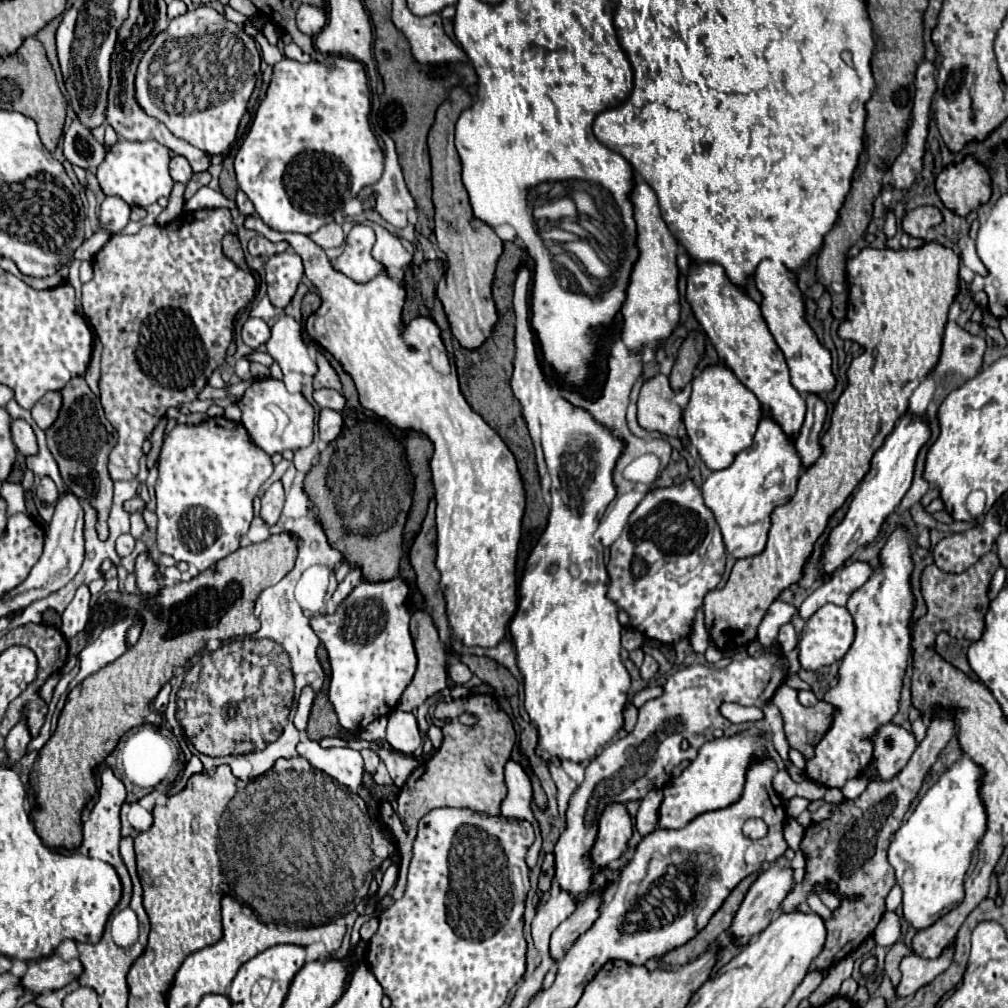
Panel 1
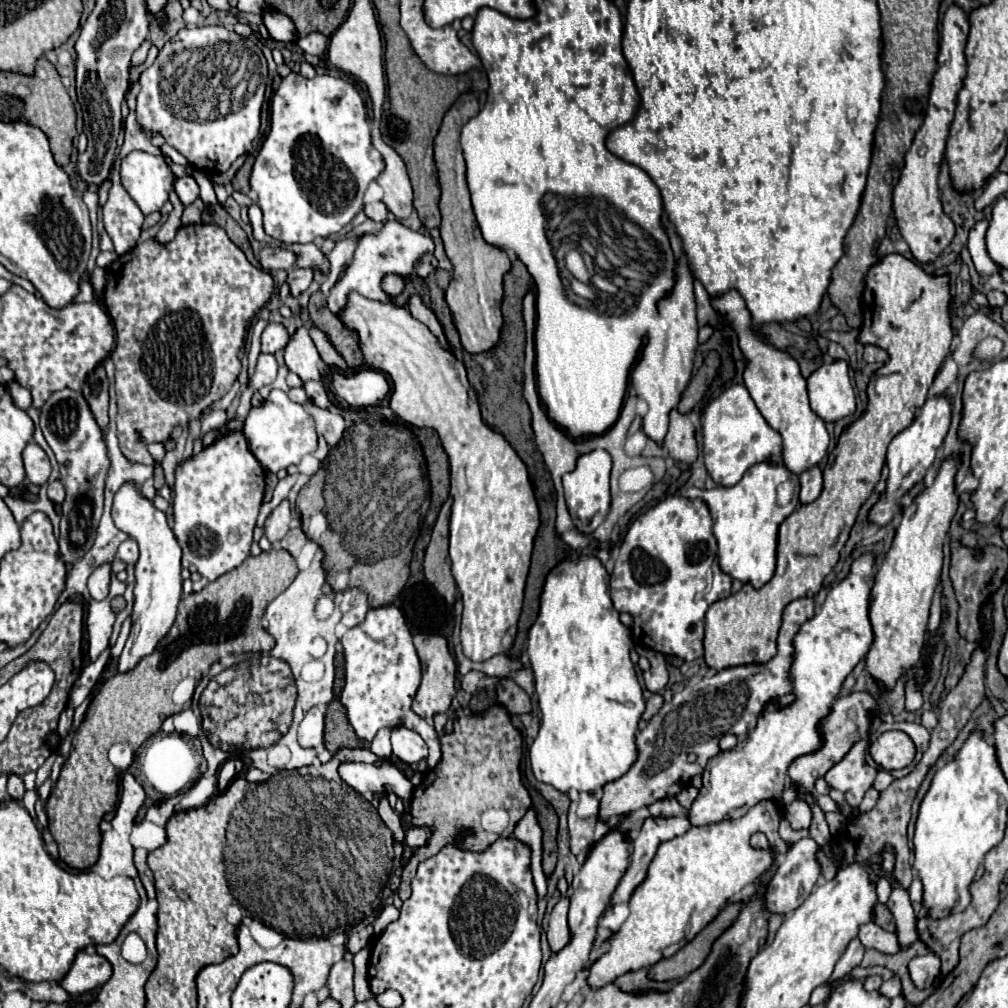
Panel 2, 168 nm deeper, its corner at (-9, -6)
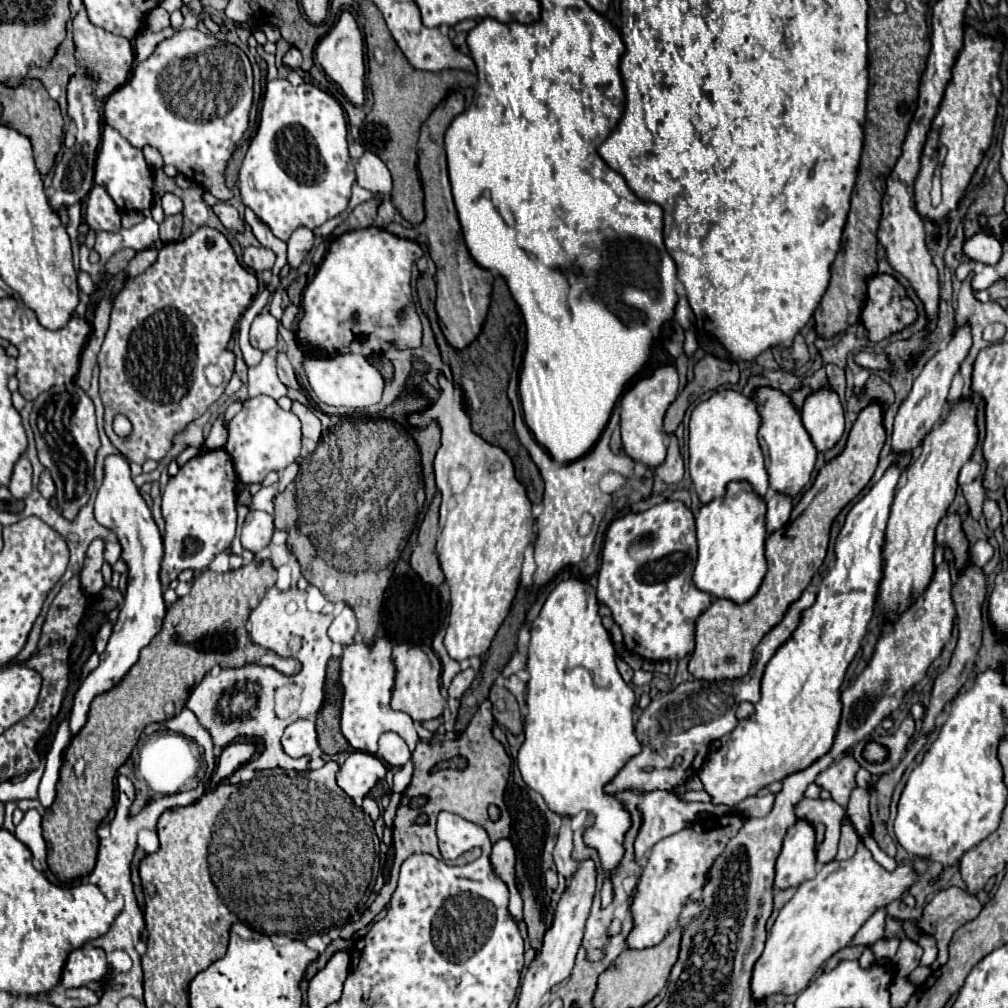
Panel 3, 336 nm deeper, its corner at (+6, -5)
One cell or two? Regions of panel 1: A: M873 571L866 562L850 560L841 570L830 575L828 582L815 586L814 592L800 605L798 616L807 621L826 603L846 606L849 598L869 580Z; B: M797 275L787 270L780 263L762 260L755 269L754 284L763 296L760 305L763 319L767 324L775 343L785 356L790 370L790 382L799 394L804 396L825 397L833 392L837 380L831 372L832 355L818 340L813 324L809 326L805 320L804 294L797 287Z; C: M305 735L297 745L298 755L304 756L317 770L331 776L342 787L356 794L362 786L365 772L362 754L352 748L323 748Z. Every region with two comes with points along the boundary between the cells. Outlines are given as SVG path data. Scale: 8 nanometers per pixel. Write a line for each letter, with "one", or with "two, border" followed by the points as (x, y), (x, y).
A: one
B: one
C: one

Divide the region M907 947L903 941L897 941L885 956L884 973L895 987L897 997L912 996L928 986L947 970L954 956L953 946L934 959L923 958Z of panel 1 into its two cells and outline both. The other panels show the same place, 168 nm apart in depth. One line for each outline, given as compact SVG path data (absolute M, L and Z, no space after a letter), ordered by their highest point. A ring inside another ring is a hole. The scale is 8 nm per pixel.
M897 941L896 944L893 944L885 956L885 968L884 973L891 980L891 984L894 987L899 985L900 981L900 963L902 962L905 956L912 954L912 950L907 948L908 946L902 941Z
M954 947L943 952L939 958L927 959L912 952L900 963L900 981L895 987L897 997L909 997L923 986L928 986L951 965Z

